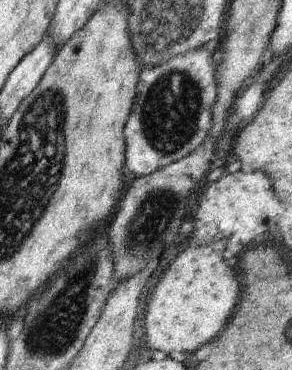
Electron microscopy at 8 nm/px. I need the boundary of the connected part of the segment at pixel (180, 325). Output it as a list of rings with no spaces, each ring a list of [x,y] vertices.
[[[221,239],[207,245],[192,243],[180,252],[156,285],[153,297],[146,301],[144,329],[150,349],[171,352],[196,352],[212,341],[228,323],[241,296],[238,272],[226,263],[222,252],[227,240]]]

